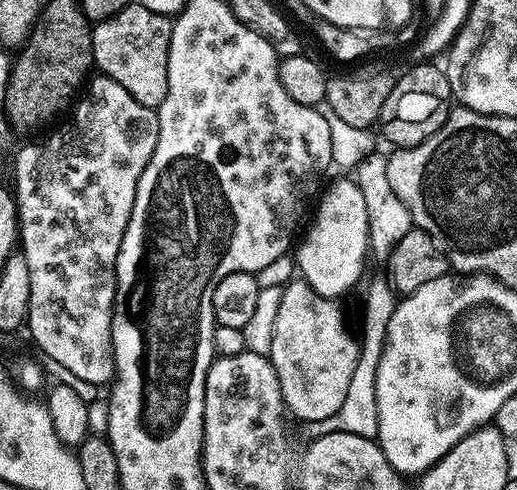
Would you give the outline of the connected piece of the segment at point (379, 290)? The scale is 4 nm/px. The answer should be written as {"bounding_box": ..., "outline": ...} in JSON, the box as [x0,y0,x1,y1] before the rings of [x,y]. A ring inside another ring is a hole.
{"bounding_box":[317,277,397,439],"outline":[[[379,277],[367,287],[367,296],[363,299],[363,339],[359,343],[357,369],[353,369],[353,381],[349,381],[349,393],[345,393],[345,402],[333,417],[321,421],[317,427],[320,432],[348,431],[357,433],[366,439],[375,439],[379,433],[377,417],[377,367],[381,361],[383,347],[387,343],[389,321],[397,302],[397,292],[386,278]]]}

